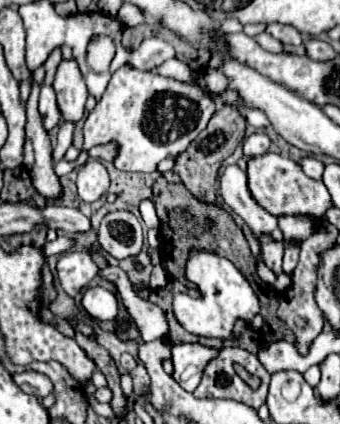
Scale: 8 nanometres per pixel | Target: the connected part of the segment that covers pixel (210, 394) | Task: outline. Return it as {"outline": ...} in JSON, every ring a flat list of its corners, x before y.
{"outline":[[220,350,216,358,208,362,204,368,202,382,194,390,194,396,198,398,230,398,244,404,250,404,252,408,260,408,266,402,270,374,258,366,258,376,262,380,258,390,252,390,232,368,236,362,232,350]]}

